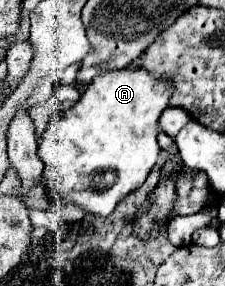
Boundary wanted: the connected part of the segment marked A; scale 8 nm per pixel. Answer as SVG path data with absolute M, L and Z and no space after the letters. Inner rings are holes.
M128 66L126 70L106 70L98 78L94 78L72 108L60 112L56 120L52 118L48 122L38 144L38 156L44 162L42 176L46 180L50 200L60 206L76 204L78 208L94 216L110 216L124 196L138 190L146 182L150 170L156 164L160 152L156 142L156 136L160 132L158 114L162 114L162 110L166 108L168 98L170 84L136 66ZM108 172L114 174L112 180L106 180Z

